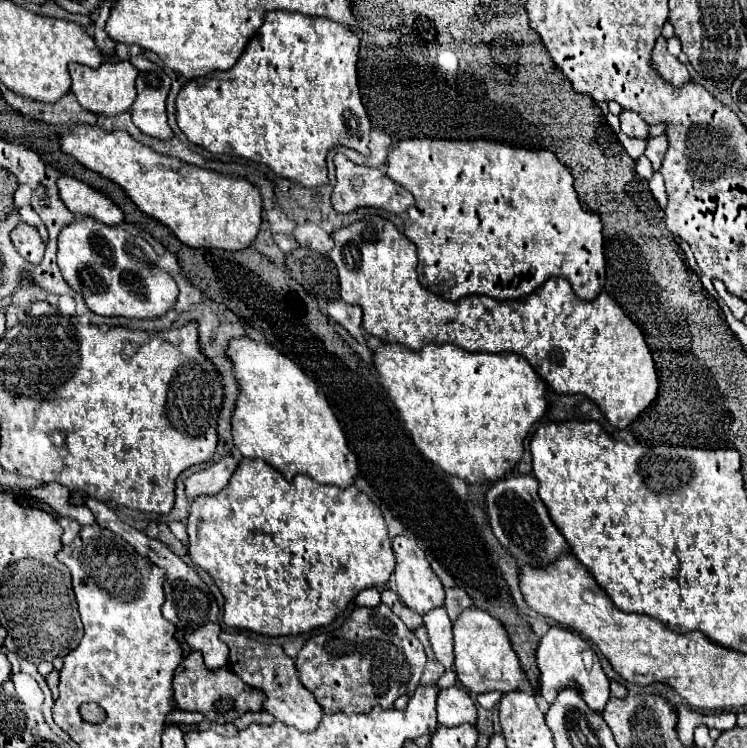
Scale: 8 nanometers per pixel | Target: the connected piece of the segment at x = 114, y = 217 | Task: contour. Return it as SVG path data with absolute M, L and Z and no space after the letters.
M62 176L58 180L58 188L60 188L62 202L76 216L88 214L108 226L116 226L116 224L124 222L122 210L108 196L104 196L100 190L90 188L88 184L84 184L72 176Z

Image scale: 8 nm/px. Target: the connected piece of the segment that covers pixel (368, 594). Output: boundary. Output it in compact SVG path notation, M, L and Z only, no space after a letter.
M368 588L368 590L362 590L356 600L354 600L358 606L368 606L368 608L374 608L380 604L380 592L376 588Z

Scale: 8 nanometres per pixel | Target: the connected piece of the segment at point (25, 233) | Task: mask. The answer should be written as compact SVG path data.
M20 222L14 230L12 230L12 244L16 246L16 250L30 262L30 264L40 264L40 260L44 258L44 244L40 240L40 234L36 228Z

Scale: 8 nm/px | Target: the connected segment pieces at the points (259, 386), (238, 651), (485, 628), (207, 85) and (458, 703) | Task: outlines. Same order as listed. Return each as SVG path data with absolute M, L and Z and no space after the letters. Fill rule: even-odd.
M244 336L230 342L228 354L234 362L236 380L240 380L242 386L242 392L236 402L236 410L232 414L232 436L242 456L264 460L266 464L282 472L286 480L292 480L296 474L308 474L312 480L320 484L332 484L338 488L352 486L354 478L358 476L358 460L354 452L348 448L340 422L334 416L318 384L312 378L308 378L290 358L286 358L266 342L256 342Z
M220 632L220 638L230 648L230 668L246 680L246 684L260 688L266 692L264 710L272 714L276 720L280 720L286 726L294 726L300 732L314 732L324 716L322 706L316 702L312 692L304 688L304 684L298 678L298 670L294 666L294 660L284 654L284 650L276 644L260 644L244 634L228 634Z
M466 608L452 624L452 634L454 634L454 656L456 656L454 670L458 682L466 690L476 694L498 690L506 694L518 688L524 674L518 664L518 656L510 646L508 634L504 632L504 626L496 618L492 618L484 610Z
M278 10L268 12L232 70L212 72L184 84L176 98L178 126L190 142L212 154L238 154L266 164L276 174L306 188L324 186L328 182L326 154L332 146L342 144L368 154L372 124L358 86L358 48L360 36L340 22Z
M450 686L438 694L438 724L458 726L464 722L476 722L476 706L468 692L460 686Z

